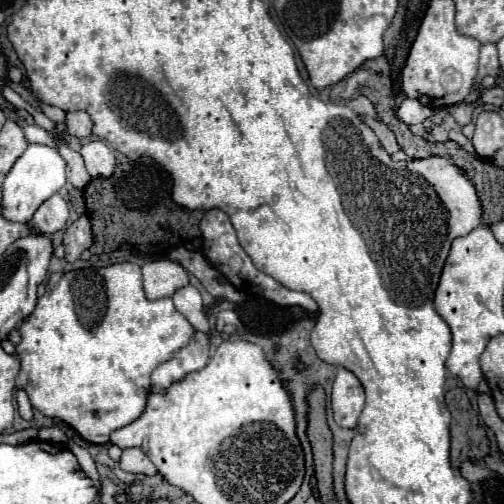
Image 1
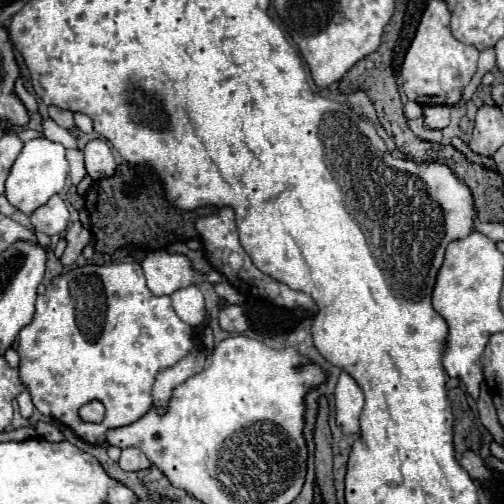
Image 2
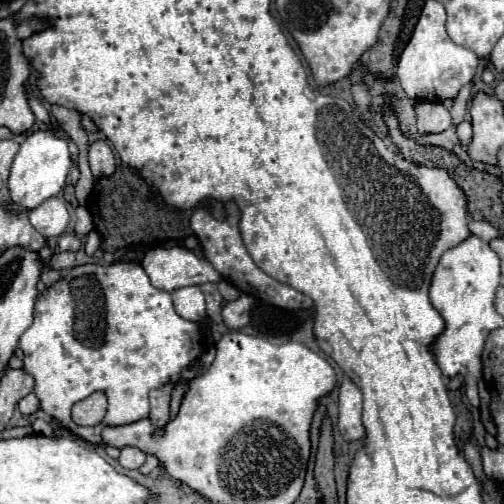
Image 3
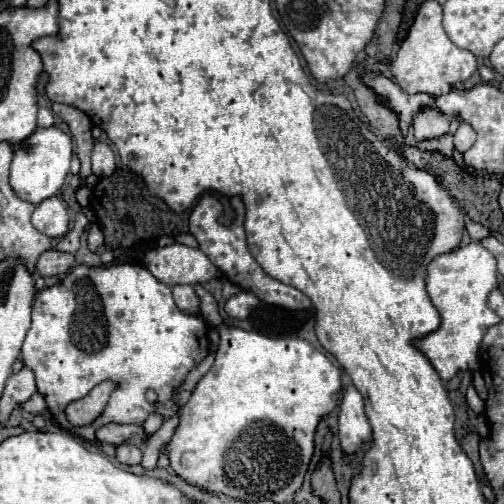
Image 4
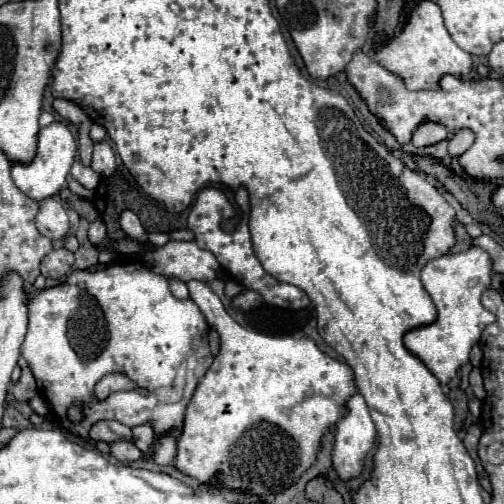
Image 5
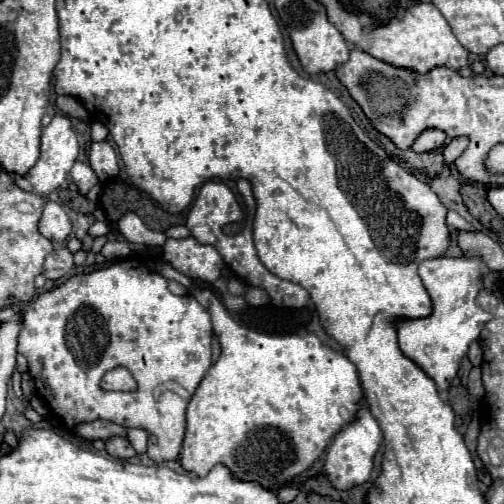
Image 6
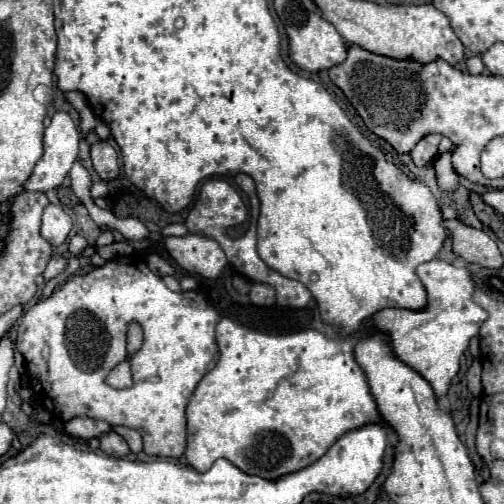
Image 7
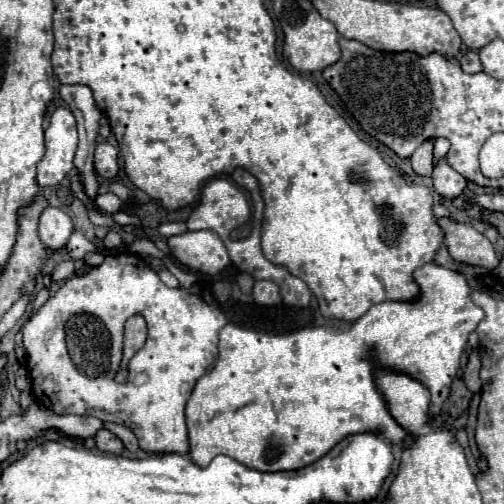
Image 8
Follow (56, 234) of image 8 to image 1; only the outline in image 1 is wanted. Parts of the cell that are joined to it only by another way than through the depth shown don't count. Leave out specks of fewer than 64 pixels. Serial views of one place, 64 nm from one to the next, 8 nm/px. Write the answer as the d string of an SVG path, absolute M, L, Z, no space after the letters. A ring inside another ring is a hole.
M60 194L50 196L32 216L32 224L42 232L42 234L54 234L58 230L66 228L68 222L68 204Z

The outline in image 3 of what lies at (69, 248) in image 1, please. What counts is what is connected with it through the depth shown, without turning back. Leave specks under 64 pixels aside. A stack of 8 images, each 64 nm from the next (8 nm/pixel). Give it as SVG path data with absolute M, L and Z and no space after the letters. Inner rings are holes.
M62 252L62 254L50 254L50 268L52 270L66 270L74 266L74 252Z

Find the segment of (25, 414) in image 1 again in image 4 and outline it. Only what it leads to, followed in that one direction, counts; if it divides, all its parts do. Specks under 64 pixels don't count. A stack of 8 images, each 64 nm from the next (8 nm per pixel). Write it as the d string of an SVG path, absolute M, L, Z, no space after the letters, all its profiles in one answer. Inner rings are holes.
M34 394L28 402L24 402L22 404L24 406L24 410L28 410L28 412L32 412L32 414L42 414L44 410L46 410L46 400L40 396L40 394Z

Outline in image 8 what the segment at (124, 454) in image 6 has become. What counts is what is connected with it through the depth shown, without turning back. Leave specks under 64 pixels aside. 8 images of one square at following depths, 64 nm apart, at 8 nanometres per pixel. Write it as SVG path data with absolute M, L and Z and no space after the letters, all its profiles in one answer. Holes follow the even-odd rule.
M100 428L100 432L96 432L94 440L96 440L96 448L98 448L100 452L120 454L120 452L124 450L124 444L122 444L112 432L108 432L106 428Z

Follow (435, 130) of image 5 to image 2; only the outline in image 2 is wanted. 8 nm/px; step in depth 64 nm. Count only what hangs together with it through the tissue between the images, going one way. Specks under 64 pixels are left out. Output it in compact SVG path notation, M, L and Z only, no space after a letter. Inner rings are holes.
M422 106L424 110L424 126L442 130L450 122L450 106Z

